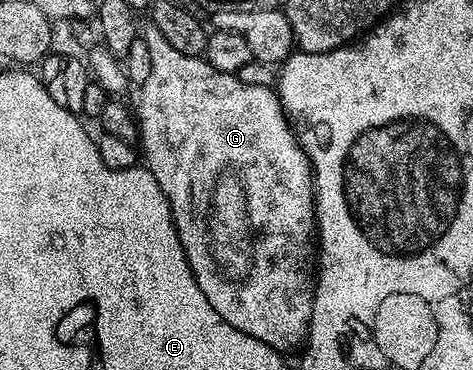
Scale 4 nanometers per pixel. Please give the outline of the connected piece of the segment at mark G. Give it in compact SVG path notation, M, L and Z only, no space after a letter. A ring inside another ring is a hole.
M148 22L145 29L141 31L141 37L148 46L150 52L150 60L155 69L157 69L157 77L145 81L143 86L138 88L139 93L139 111L137 107L137 122L139 124L139 138L141 140L141 159L147 170L153 173L153 177L157 177L157 185L161 185L161 193L165 193L165 197L171 206L173 213L173 221L175 228L179 234L179 240L183 246L185 257L189 261L189 265L193 269L193 277L197 281L197 285L201 285L201 293L205 293L205 301L209 301L209 305L213 305L213 309L217 309L217 313L221 313L221 317L225 321L229 321L229 325L233 325L233 329L241 329L241 333L249 333L249 337L257 337L257 341L265 341L265 345L269 345L273 350L280 353L288 353L294 347L302 348L307 342L307 330L311 327L311 314L313 313L313 297L315 296L315 281L317 278L317 228L315 226L315 188L313 186L313 176L311 173L311 163L307 159L307 154L303 151L303 146L299 144L299 138L295 136L293 124L286 111L283 110L283 103L280 101L278 94L274 90L271 91L263 83L246 83L245 80L239 79L238 74L230 75L229 73L221 73L217 69L213 69L213 65L209 65L207 60L197 55L186 55L185 53L177 53L177 49L173 49L173 45L169 45L169 41L165 41L165 37L161 37L161 31L157 29L157 25Z

